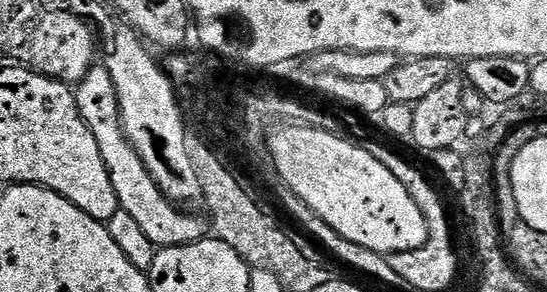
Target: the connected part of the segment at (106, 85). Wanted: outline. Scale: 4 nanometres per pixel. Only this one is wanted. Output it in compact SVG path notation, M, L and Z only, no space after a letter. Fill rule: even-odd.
M94 65L80 83L76 84L77 108L91 129L91 137L99 145L99 153L103 153L103 161L107 165L107 173L111 177L111 185L115 185L118 208L127 213L143 228L143 233L153 242L154 247L178 247L191 245L206 238L207 223L204 218L178 209L160 191L159 185L152 179L147 165L140 159L139 153L128 141L121 127L120 107L117 104L115 84L105 66Z

